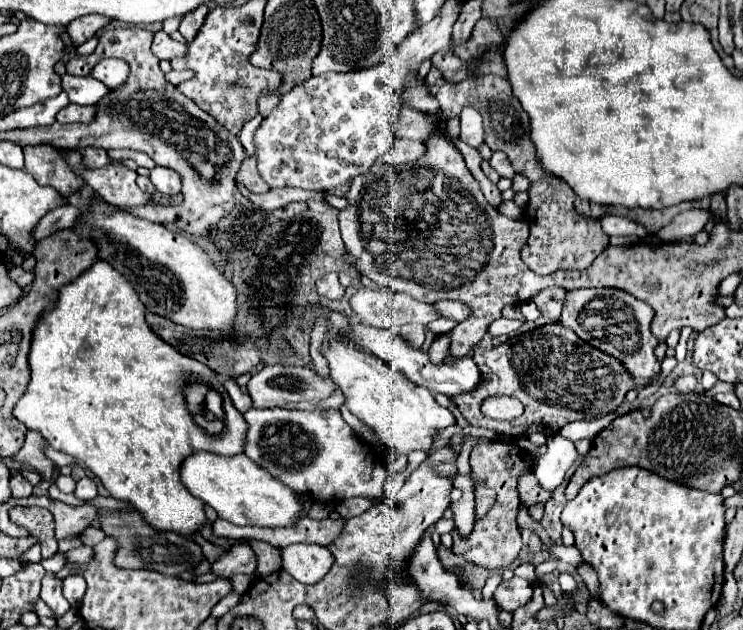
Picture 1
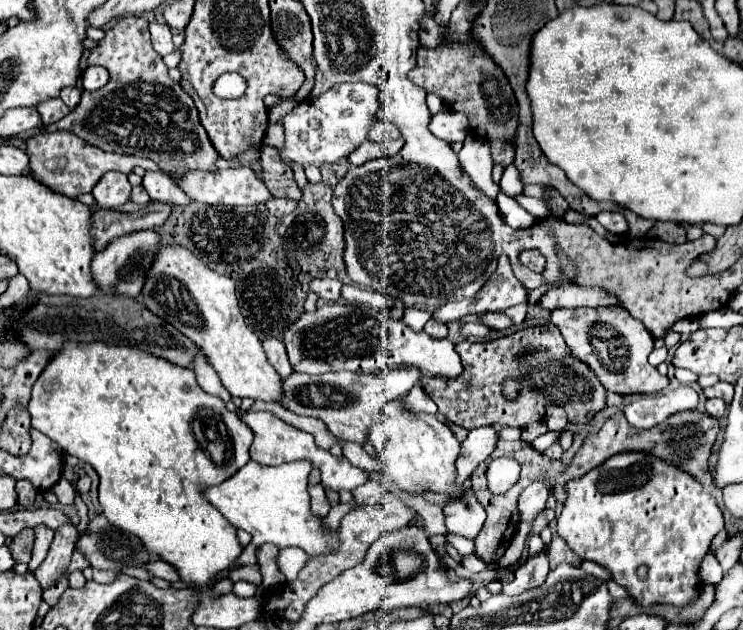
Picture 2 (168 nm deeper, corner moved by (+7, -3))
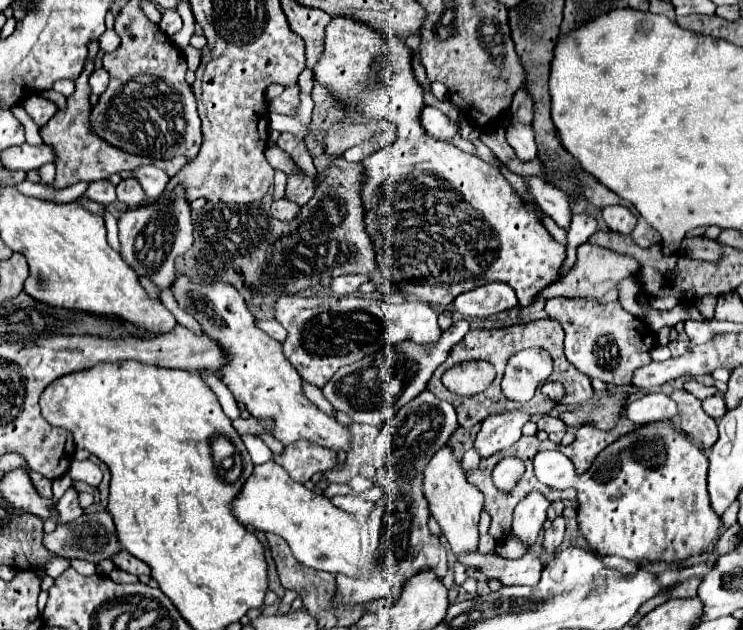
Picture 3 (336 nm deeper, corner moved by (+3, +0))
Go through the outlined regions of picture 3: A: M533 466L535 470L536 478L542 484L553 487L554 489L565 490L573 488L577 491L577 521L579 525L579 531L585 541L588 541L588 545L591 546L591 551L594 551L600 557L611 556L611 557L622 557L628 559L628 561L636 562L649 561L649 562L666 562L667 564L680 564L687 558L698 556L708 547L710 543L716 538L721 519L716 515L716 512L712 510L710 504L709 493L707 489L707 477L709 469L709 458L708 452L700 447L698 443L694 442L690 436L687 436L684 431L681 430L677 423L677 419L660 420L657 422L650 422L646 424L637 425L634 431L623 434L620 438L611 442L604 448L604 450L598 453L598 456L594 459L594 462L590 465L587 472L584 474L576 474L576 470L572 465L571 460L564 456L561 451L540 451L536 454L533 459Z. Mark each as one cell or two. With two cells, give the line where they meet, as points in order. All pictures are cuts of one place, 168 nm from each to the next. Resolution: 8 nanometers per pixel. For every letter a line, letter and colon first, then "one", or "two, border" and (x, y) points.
A: one

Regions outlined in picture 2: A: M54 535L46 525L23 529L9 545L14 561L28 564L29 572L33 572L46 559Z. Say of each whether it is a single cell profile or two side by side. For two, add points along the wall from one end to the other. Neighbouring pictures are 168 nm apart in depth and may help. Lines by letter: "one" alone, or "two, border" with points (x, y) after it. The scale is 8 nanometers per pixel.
A: two, border (33, 527), (34, 540), (30, 559), (26, 563)

